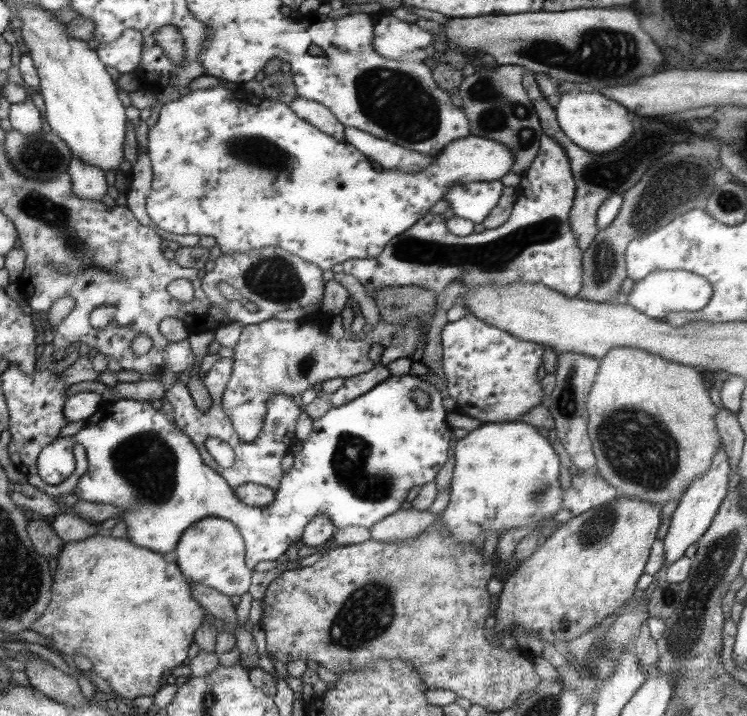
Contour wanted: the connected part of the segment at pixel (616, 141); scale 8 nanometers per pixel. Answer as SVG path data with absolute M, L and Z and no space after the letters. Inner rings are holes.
M574 88L562 93L554 107L558 113L559 125L567 136L580 148L597 155L611 153L616 148L622 147L634 130L624 105L621 105L619 101L614 102L604 98L600 91Z

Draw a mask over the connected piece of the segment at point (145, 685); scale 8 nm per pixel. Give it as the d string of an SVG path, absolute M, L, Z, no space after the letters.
M100 533L92 539L82 540L80 542L66 543L66 547L57 560L57 569L55 574L55 583L52 585L54 598L51 600L50 606L44 615L32 624L28 630L43 634L52 640L54 650L58 650L64 657L66 656L86 656L90 658L90 662L94 664L94 672L104 678L106 682L110 682L110 686L115 694L124 698L138 698L138 696L154 696L160 690L160 678L166 670L178 671L178 666L183 666L182 662L188 658L188 650L190 644L194 642L194 632L200 629L200 625L204 622L204 607L196 598L191 589L189 579L183 575L182 569L176 562L167 561L160 553L151 552L150 549L141 548L134 545L129 540L112 538L105 533Z

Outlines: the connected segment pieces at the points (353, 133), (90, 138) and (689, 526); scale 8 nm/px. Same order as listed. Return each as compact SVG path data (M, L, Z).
M346 128L346 142L356 144L364 156L372 156L372 162L378 162L384 170L403 170L404 172L424 172L435 158L398 147L398 144L382 140L357 130Z
M20 3L13 7L16 18L23 22L18 36L39 70L38 91L45 100L44 116L52 131L71 146L75 158L104 172L118 172L124 160L126 106L118 98L116 84L106 72L106 65L98 60L98 52L92 52L86 42L70 37L66 24L58 22L44 6Z
M721 448L719 454L715 455L710 471L696 479L695 483L688 488L687 493L682 496L680 504L676 506L676 510L672 514L672 522L670 522L666 538L664 538L664 564L654 579L662 577L663 572L671 564L680 561L685 556L688 547L698 543L708 527L711 527L715 517L719 514L718 511L722 507L723 501L727 498L731 472L730 456L727 455L726 449Z

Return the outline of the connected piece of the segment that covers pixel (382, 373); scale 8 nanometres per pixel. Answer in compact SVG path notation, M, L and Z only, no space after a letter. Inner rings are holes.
M377 364L371 371L347 378L344 385L331 394L330 402L334 408L348 404L358 398L358 396L370 392L372 388L378 386L390 376L392 374L388 372L386 365Z

